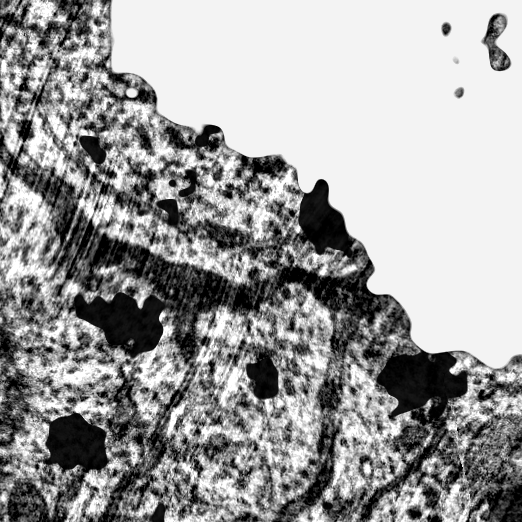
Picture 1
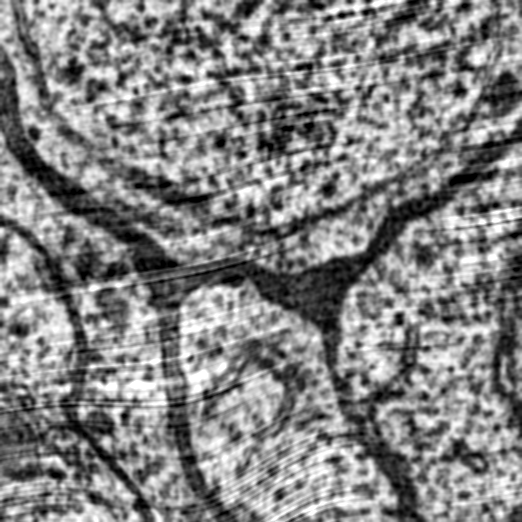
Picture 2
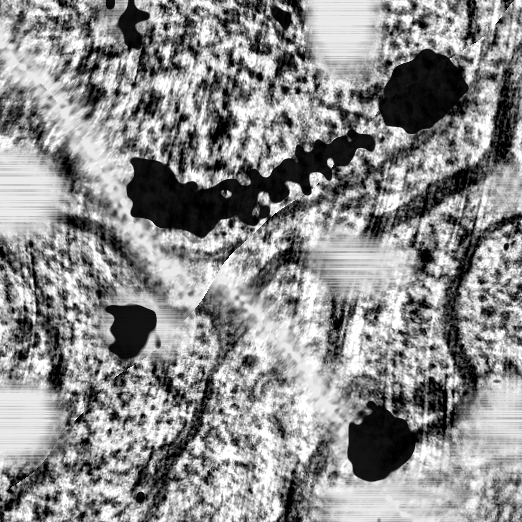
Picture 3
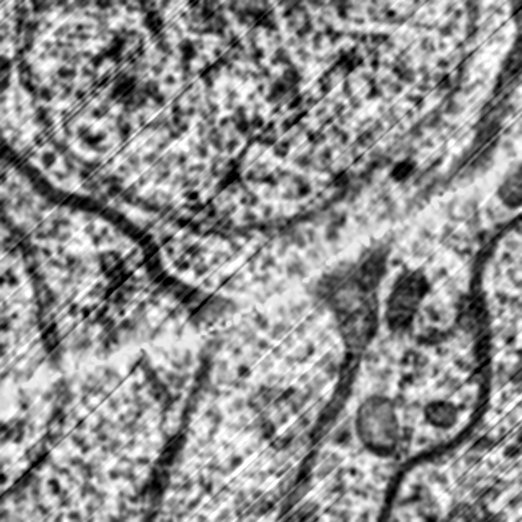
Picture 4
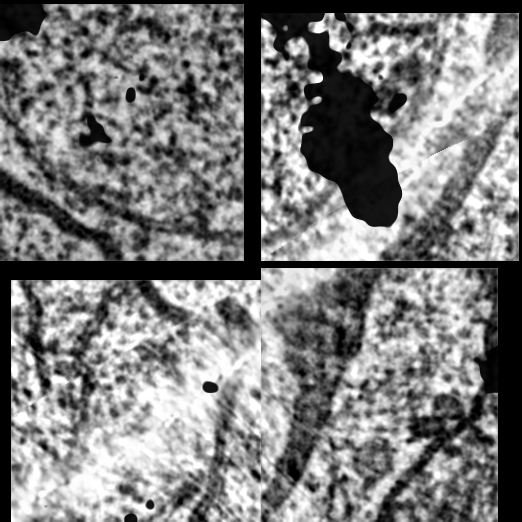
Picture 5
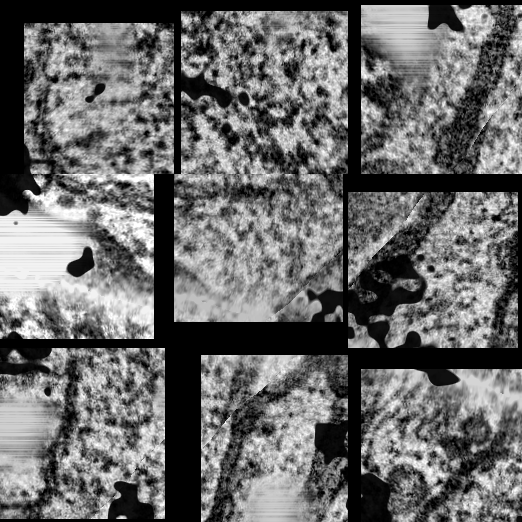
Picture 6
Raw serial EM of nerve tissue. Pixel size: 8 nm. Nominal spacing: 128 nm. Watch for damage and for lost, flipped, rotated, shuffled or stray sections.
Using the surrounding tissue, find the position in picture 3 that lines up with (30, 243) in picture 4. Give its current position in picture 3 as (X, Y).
(33, 258)

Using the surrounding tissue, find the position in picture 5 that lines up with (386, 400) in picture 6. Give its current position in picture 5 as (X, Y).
(346, 395)

